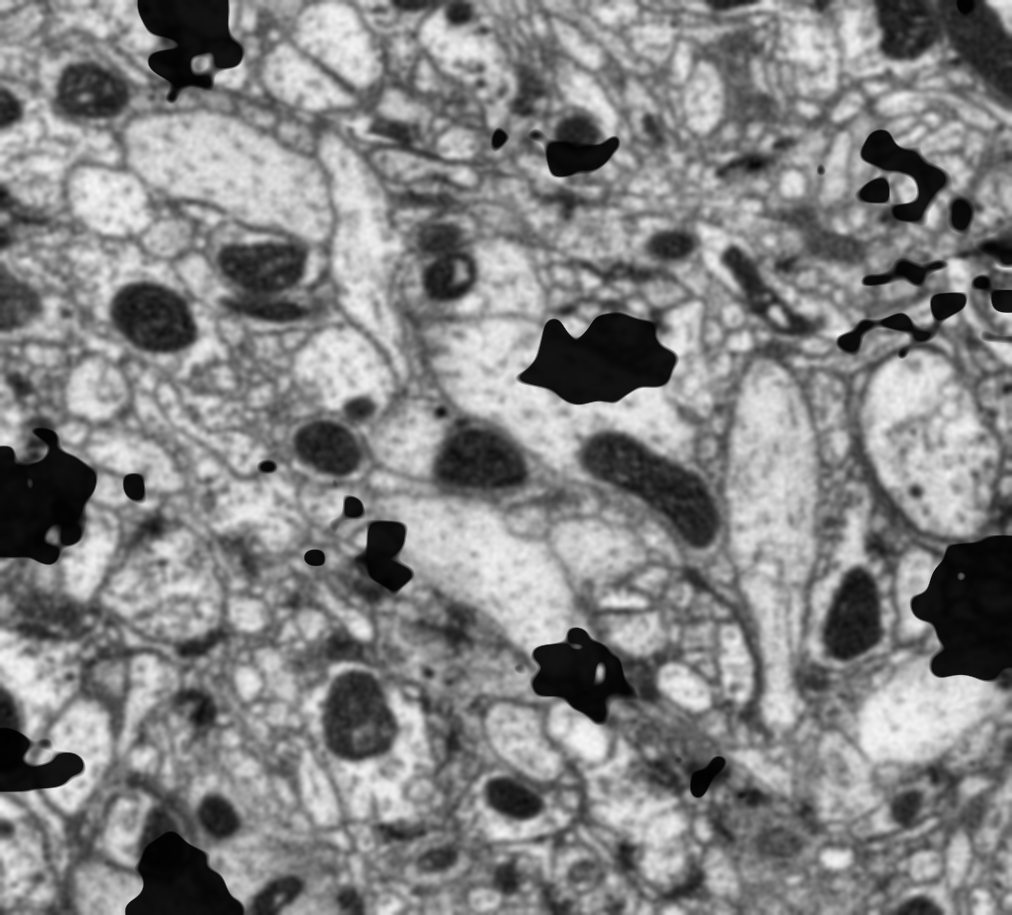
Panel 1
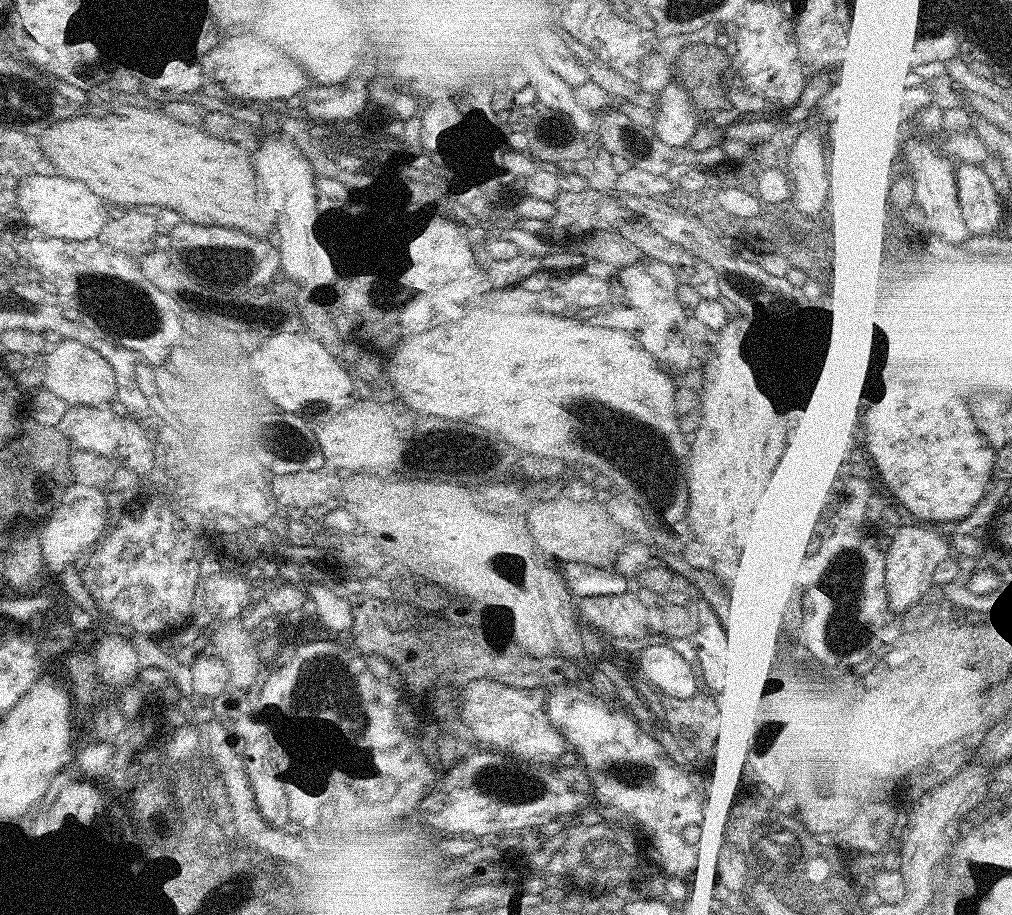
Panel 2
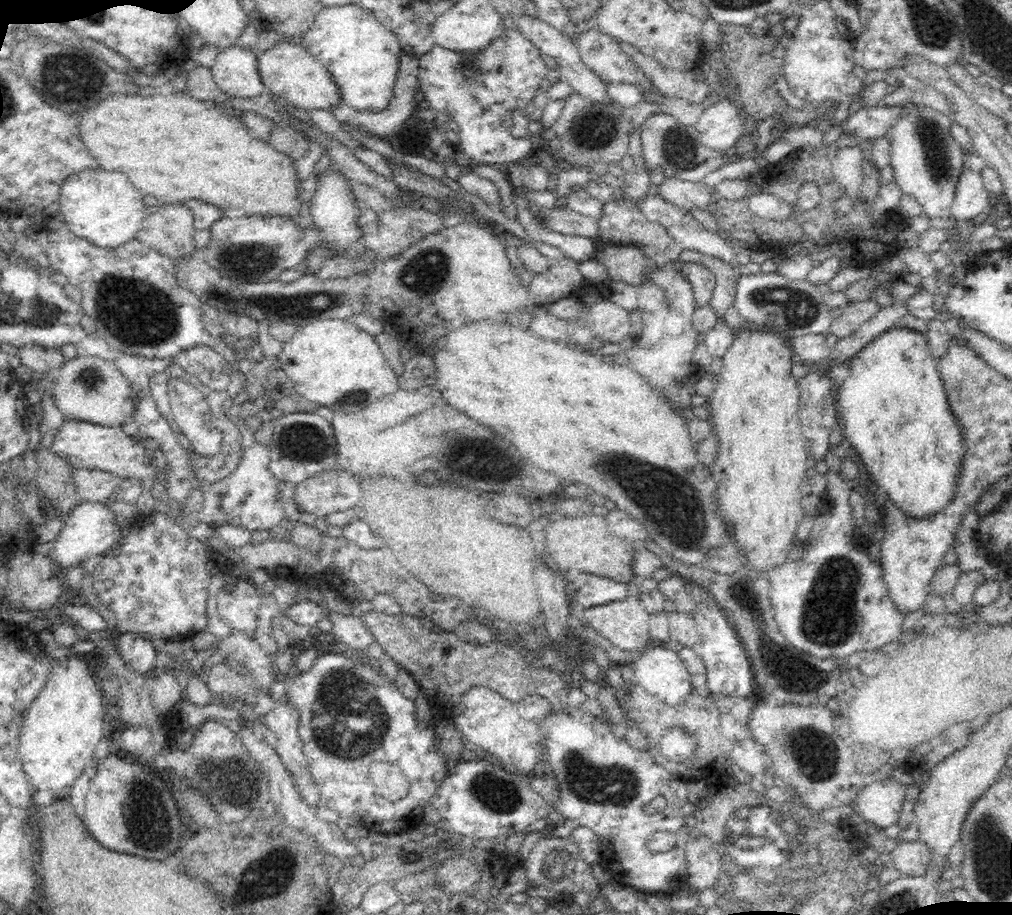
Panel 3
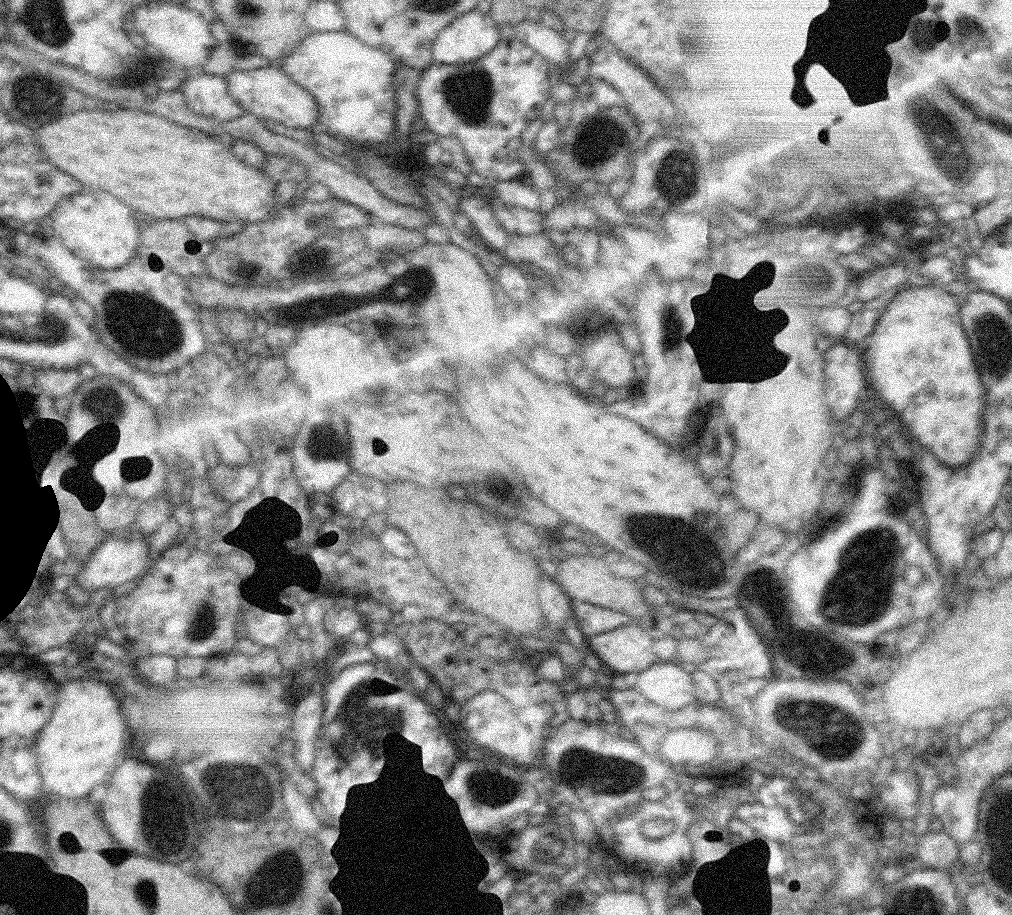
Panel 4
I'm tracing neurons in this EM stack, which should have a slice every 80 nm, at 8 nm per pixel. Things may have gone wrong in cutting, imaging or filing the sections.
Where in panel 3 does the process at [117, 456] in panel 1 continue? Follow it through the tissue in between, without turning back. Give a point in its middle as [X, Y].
[85, 445]

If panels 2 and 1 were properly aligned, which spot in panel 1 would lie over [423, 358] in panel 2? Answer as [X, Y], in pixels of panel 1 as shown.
[472, 353]

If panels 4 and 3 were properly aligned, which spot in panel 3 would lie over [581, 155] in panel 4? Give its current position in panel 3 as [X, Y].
[583, 138]

